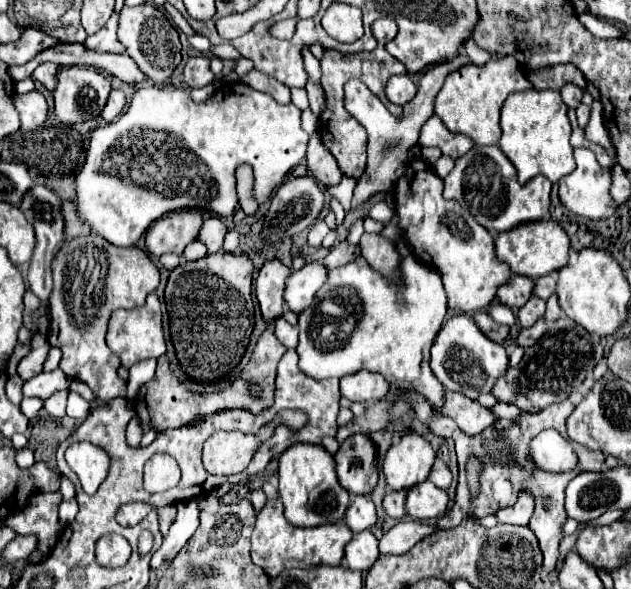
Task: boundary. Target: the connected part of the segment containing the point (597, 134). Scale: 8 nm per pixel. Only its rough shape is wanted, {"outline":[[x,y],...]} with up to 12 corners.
{"outline":[[594,99],[584,137],[602,145],[610,155],[614,147],[606,135],[602,103]]}

